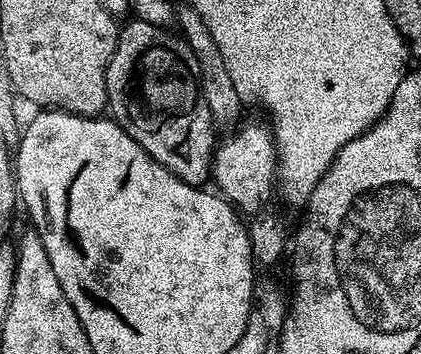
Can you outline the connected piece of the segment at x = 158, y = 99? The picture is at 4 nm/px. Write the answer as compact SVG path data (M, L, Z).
M135 19L128 23L125 29L123 26L119 30L114 55L106 67L107 108L111 120L123 127L126 135L130 135L134 143L141 145L159 165L166 167L166 171L188 185L203 186L204 180L207 182L212 176L212 159L218 136L214 131L210 107L199 87L198 61L194 59L194 51L190 51L183 36L168 33L172 31L165 27L154 27L154 23Z

